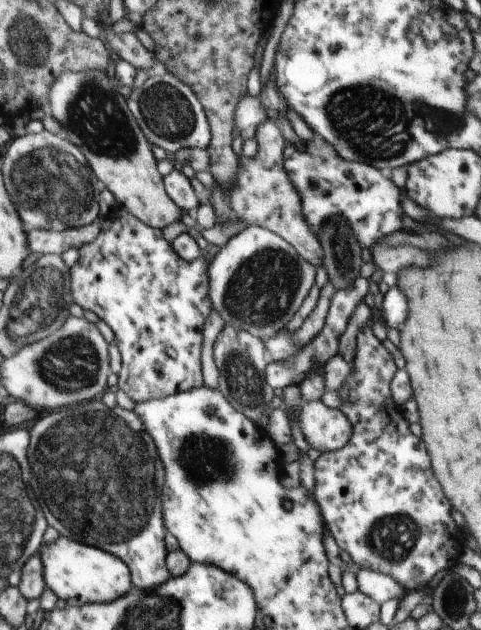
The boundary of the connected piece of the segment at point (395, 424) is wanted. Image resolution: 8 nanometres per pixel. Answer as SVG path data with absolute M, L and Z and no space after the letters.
M363 326L357 331L356 335L356 349L351 367L345 381L335 391L339 399L338 409L347 416L349 422L353 426L353 433L347 445L342 446L340 449L321 453L319 457L312 463L313 469L313 488L312 497L319 504L321 514L324 517L324 526L327 527L329 534L333 537L335 544L340 550L345 550L351 557L353 564L361 566L362 568L377 571L389 576L392 576L396 582L400 582L406 592L418 590L423 586L428 586L431 577L439 570L451 570L455 565L459 564L459 554L455 554L457 548L457 528L455 522L451 520L451 506L447 502L447 498L441 492L439 482L433 478L431 474L431 466L429 466L429 458L427 452L423 448L423 442L419 438L415 438L409 430L407 430L407 421L403 418L401 412L401 405L397 405L389 394L389 382L395 374L395 364L391 358L391 354L383 347L371 332L371 330Z

